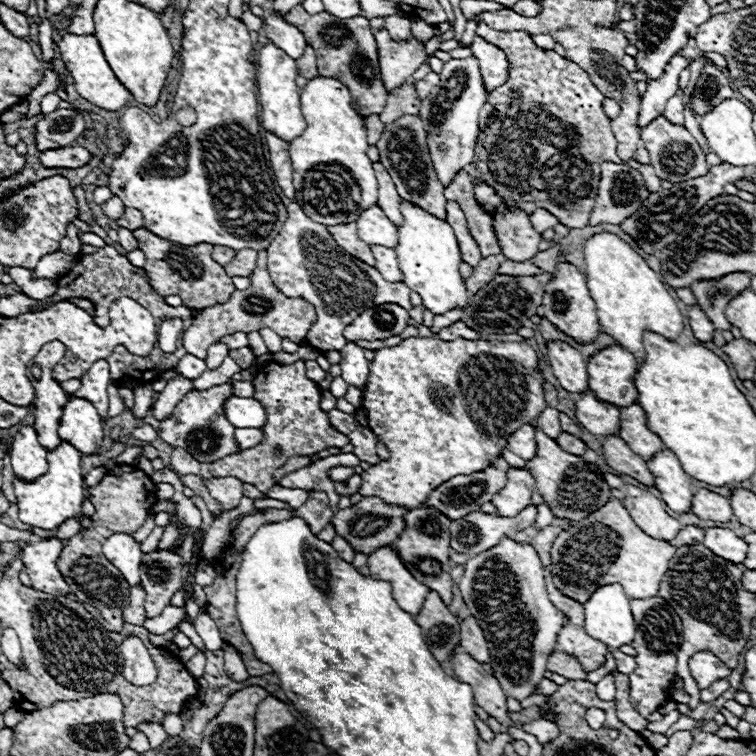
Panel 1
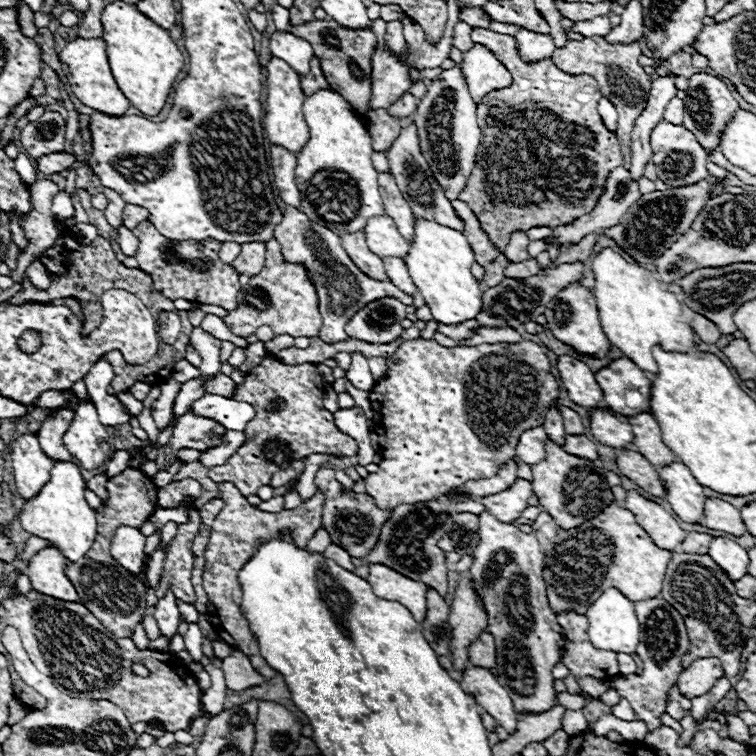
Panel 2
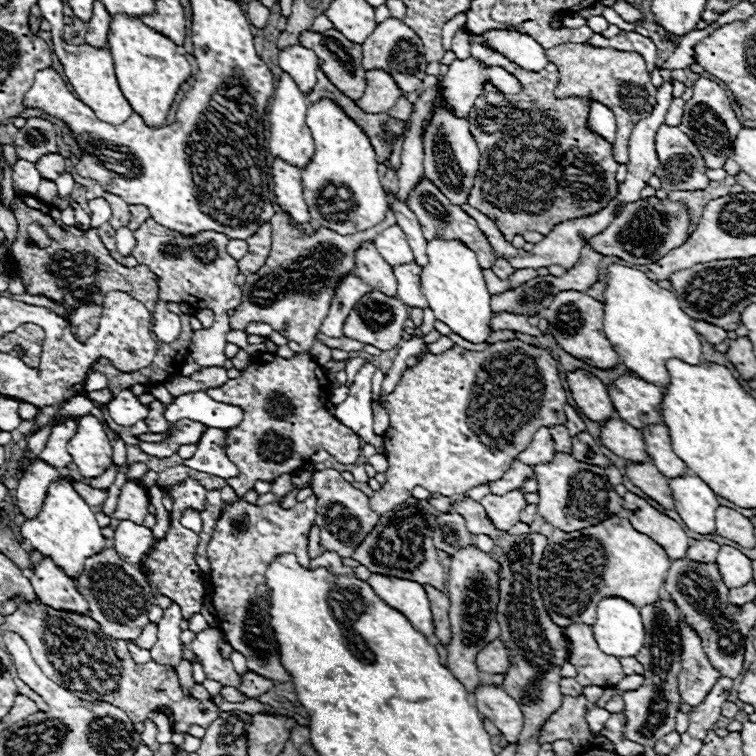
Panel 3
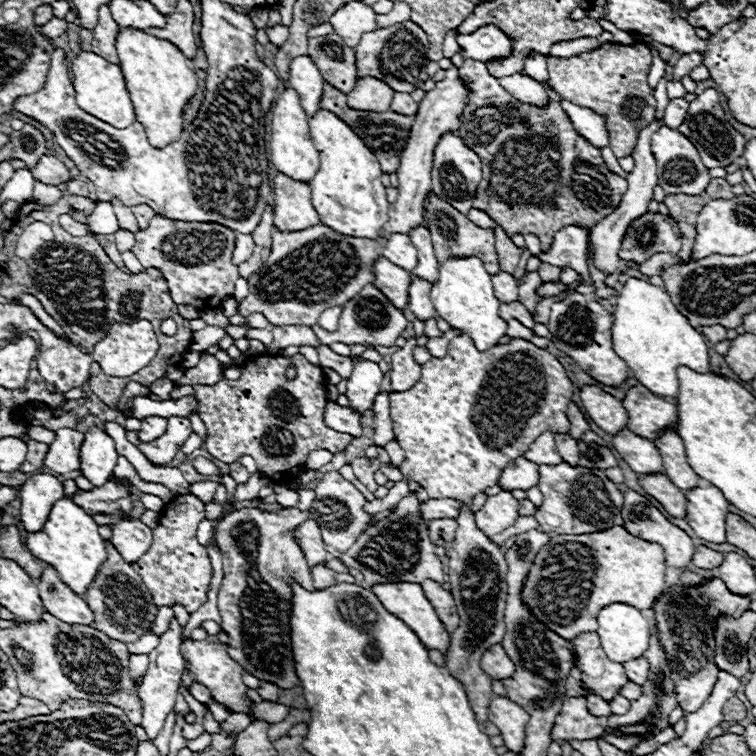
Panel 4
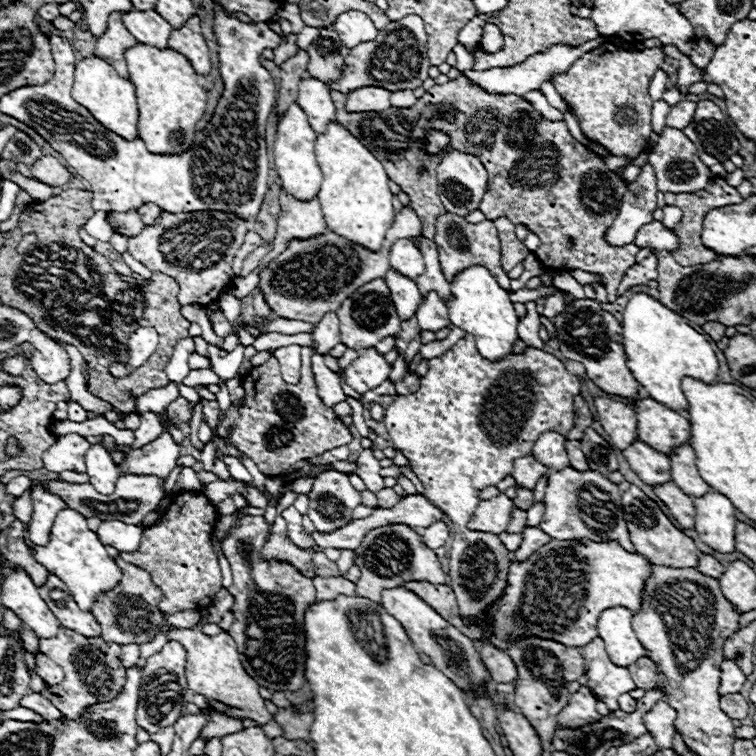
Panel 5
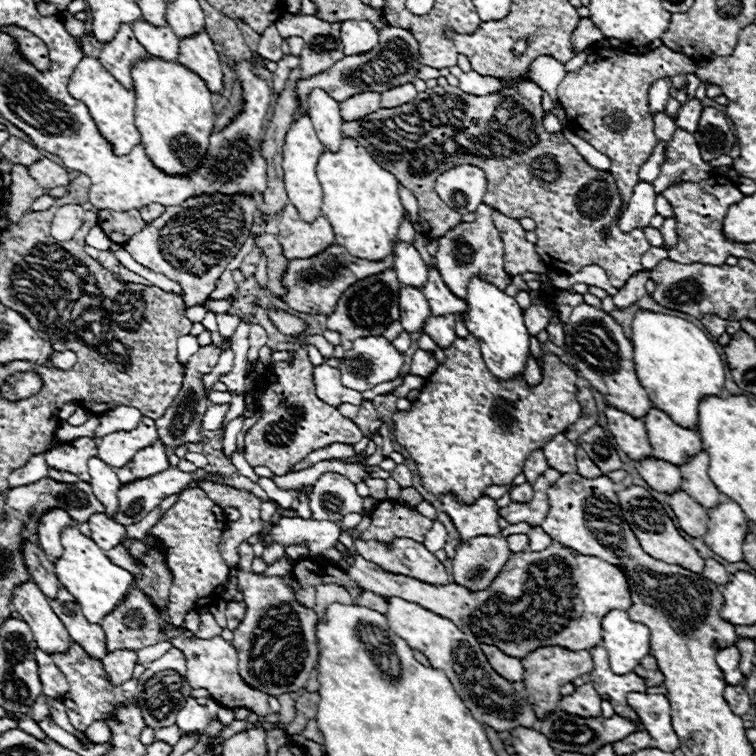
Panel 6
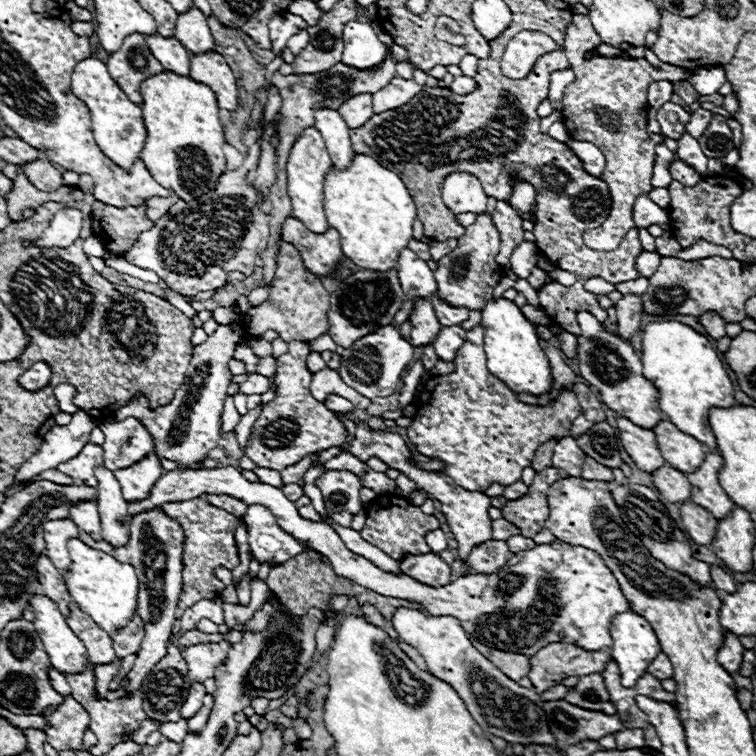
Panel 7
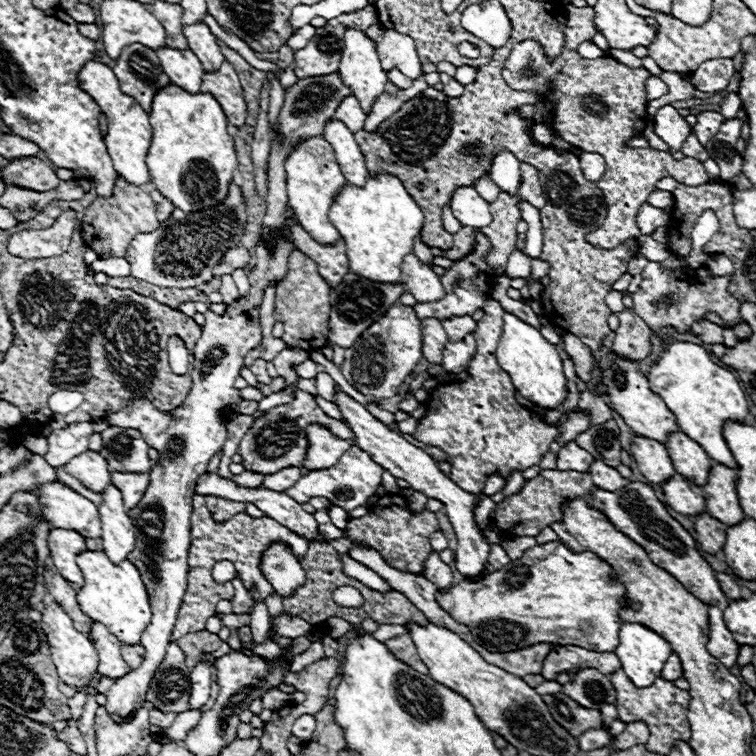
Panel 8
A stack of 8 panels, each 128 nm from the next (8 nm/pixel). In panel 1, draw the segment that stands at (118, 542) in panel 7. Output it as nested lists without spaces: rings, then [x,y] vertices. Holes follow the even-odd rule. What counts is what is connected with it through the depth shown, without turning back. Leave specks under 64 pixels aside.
[[[68,398],[62,410],[58,436],[76,446],[82,454],[96,454],[96,450],[102,446],[104,430],[102,418],[92,402],[84,398]]]

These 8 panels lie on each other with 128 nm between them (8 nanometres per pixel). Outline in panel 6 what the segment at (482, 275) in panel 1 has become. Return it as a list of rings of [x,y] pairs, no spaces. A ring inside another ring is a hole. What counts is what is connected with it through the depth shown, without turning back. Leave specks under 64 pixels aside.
[[[494,212],[494,222],[504,242],[504,270],[508,274],[514,276],[524,272],[548,270],[540,256],[536,254],[536,246],[524,238],[526,230],[520,226],[518,220],[512,220],[500,212]]]

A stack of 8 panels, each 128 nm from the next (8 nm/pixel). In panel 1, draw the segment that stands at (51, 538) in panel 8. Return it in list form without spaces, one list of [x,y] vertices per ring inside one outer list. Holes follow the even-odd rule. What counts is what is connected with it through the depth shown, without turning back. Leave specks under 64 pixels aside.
[[[20,426],[12,436],[10,458],[14,472],[24,480],[38,478],[38,474],[48,470],[46,448],[38,442],[38,434],[32,426]]]

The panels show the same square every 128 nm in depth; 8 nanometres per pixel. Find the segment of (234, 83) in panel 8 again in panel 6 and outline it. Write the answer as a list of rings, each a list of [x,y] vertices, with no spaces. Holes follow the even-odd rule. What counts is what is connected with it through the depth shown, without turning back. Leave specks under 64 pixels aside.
[[[202,30],[194,36],[180,38],[178,48],[180,48],[178,60],[184,66],[188,66],[192,72],[200,74],[200,78],[204,78],[206,86],[212,92],[220,92],[222,90],[222,68],[220,68],[220,60],[218,60],[218,54],[214,50],[210,36]]]

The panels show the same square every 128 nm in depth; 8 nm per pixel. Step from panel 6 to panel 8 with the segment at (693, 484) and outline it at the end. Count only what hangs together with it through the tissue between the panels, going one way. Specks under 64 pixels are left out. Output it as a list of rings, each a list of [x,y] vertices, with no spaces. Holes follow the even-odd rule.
[[[712,462],[708,482],[702,486],[706,512],[716,516],[726,526],[734,526],[744,518],[738,494],[734,490],[734,482],[736,482],[736,472],[732,468]]]

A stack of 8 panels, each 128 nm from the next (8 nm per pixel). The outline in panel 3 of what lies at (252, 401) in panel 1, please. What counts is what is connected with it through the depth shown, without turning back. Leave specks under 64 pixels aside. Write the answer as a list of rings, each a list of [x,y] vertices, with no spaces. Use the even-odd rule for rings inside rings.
[[[192,392],[192,394],[180,396],[172,404],[166,404],[164,416],[168,418],[170,424],[182,418],[188,418],[188,420],[204,422],[206,426],[212,426],[212,428],[230,430],[242,422],[244,412],[238,406],[212,400],[206,392]]]

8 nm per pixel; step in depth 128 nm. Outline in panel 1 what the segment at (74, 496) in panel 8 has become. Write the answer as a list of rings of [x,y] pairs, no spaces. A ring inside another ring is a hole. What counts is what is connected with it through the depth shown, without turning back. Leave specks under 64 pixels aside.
[[[114,534],[102,544],[102,554],[122,572],[124,580],[130,586],[140,582],[140,562],[142,550],[140,544],[130,534]]]

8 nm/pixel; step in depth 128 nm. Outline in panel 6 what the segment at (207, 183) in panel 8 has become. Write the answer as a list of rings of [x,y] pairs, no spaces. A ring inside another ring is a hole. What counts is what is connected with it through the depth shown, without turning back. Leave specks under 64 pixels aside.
[[[156,56],[138,60],[130,68],[130,74],[138,98],[136,128],[140,130],[140,140],[148,158],[168,174],[194,170],[208,148],[208,136],[212,134],[214,122],[212,94],[204,80],[180,62],[166,62]]]

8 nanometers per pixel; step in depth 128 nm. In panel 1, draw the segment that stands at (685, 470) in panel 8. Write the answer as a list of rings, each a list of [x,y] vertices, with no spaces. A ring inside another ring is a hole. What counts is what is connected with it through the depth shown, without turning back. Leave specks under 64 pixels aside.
[[[612,344],[588,358],[588,388],[614,406],[630,406],[638,400],[634,386],[636,358],[620,344]]]

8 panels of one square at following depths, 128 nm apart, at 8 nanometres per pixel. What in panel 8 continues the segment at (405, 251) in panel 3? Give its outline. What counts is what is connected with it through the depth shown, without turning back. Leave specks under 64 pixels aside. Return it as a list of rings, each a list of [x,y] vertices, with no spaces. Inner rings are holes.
[[[414,254],[404,256],[400,272],[402,272],[402,282],[406,284],[406,290],[418,302],[432,302],[444,296],[440,276],[428,264],[420,262]]]

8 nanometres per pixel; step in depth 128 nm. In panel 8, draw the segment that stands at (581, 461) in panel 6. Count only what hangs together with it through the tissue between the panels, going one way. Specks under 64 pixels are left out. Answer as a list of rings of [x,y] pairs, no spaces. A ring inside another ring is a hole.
[[[598,460],[592,462],[588,474],[592,476],[594,484],[598,488],[604,488],[604,490],[618,490],[620,486],[628,484],[628,480],[622,478],[616,468],[610,468],[610,466],[606,466],[604,462],[598,462]]]

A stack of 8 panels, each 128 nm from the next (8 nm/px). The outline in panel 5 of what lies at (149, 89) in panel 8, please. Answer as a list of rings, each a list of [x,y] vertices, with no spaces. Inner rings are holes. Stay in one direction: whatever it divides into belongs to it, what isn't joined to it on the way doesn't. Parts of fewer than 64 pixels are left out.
[[[118,12],[108,16],[108,28],[106,32],[98,38],[96,42],[96,50],[94,54],[104,58],[106,62],[110,62],[114,66],[114,70],[126,78],[128,70],[126,70],[126,60],[124,60],[124,50],[134,46],[136,38],[132,38],[132,34],[124,28],[122,18]]]

